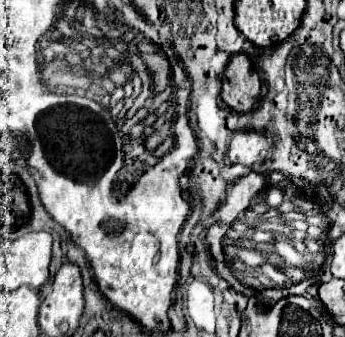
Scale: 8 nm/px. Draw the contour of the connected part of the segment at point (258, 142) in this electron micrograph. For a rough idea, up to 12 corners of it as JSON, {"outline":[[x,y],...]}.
{"outline":[[243,130],[231,138],[233,164],[267,160],[273,146],[263,132]]}

